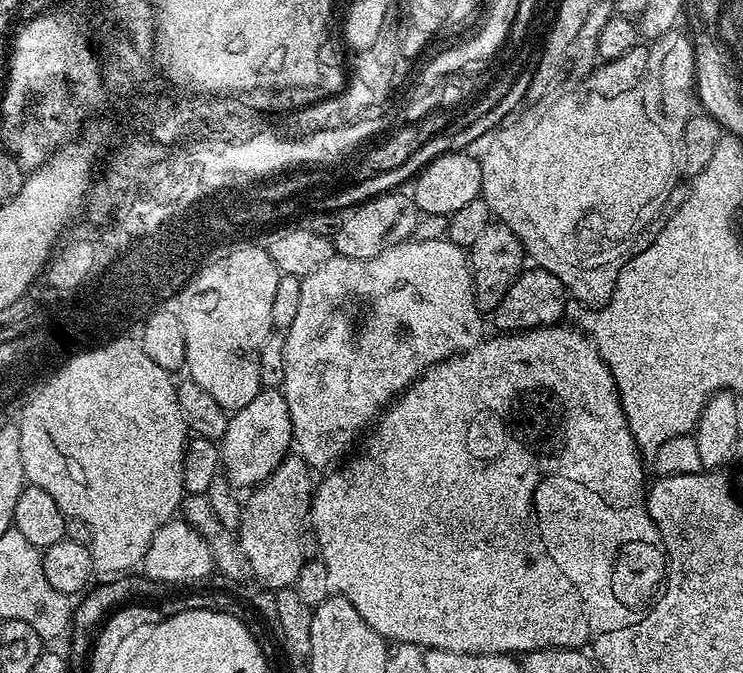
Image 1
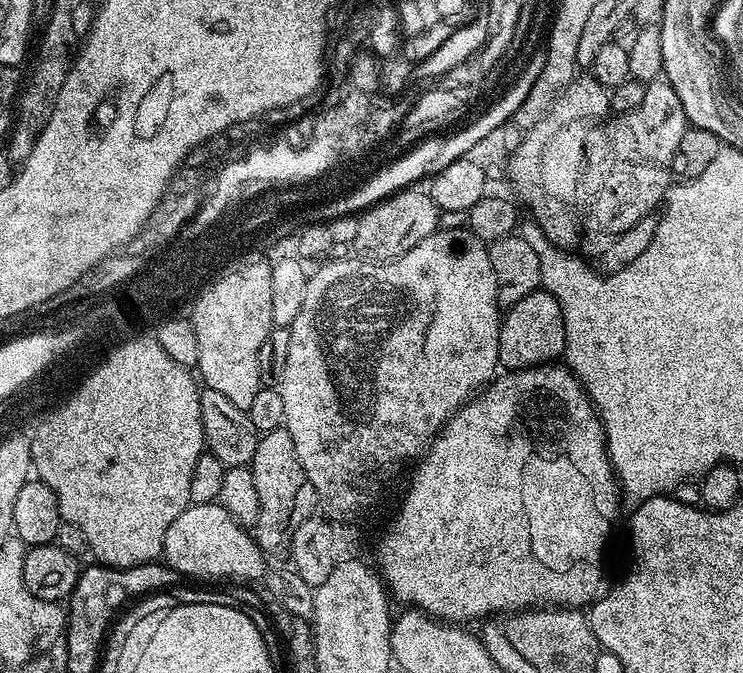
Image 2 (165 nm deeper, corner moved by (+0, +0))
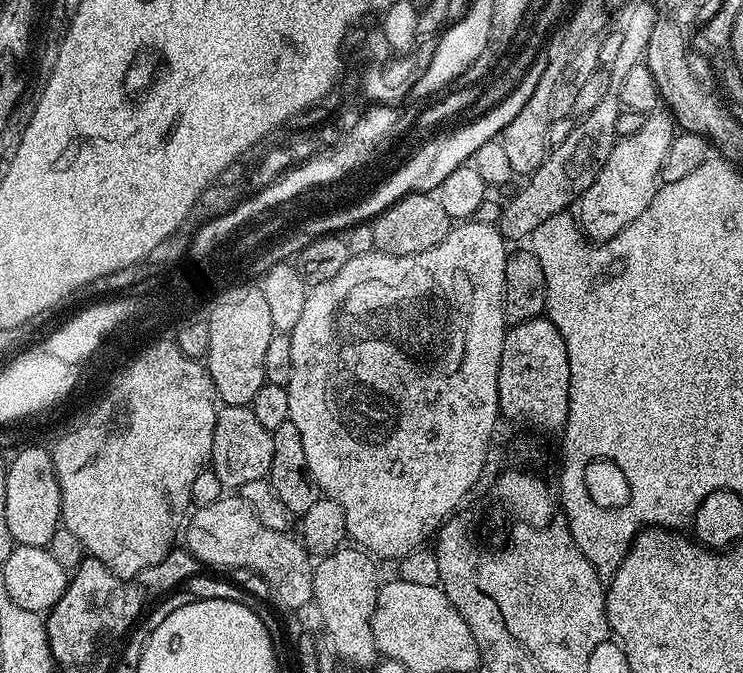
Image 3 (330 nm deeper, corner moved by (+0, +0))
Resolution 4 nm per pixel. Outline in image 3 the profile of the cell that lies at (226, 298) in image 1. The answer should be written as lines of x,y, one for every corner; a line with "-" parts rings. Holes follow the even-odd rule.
256,284
229,293
223,301
225,304
216,308
216,315
212,317
206,367
216,388
216,395
224,404
248,406
254,394
258,394
258,390
266,383
262,358
266,358
266,346
274,335
270,312
266,307
266,297
258,291

